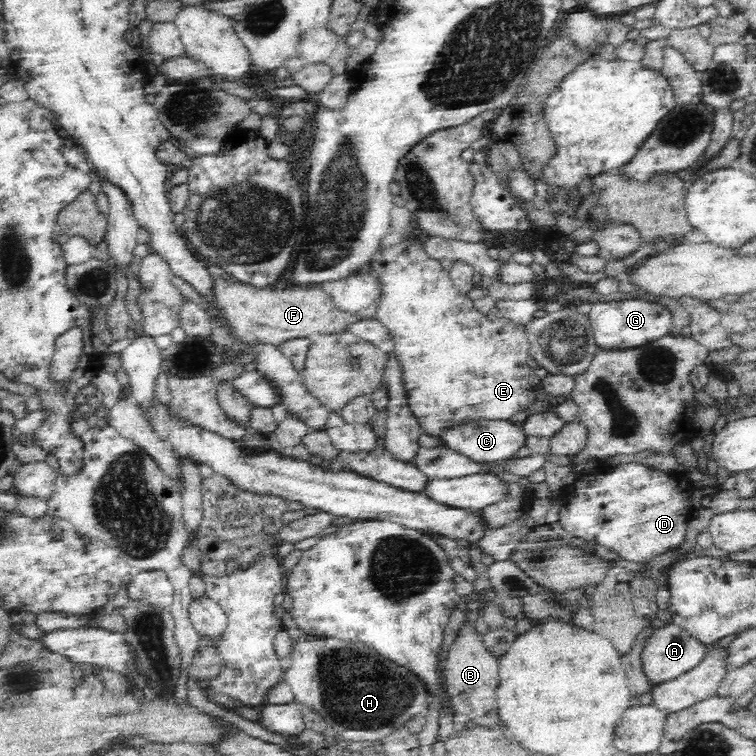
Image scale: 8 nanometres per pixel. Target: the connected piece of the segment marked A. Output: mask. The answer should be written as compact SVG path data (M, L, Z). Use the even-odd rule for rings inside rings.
M673 622L668 623L655 629L648 637L641 654L642 666L650 682L659 685L669 680L674 680L677 676L694 668L704 658L706 648L706 645L690 637L686 631L676 626Z

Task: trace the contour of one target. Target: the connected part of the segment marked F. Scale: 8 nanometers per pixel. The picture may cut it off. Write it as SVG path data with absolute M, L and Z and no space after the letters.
M214 278L214 296L222 317L232 329L234 337L248 345L261 343L282 345L294 338L310 335L344 333L362 318L339 310L333 303L326 286L294 286L286 289L256 288L239 283L234 278Z

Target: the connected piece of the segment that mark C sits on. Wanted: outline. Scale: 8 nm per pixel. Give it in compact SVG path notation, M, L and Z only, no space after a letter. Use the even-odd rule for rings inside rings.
M472 421L456 425L445 430L439 438L445 447L458 452L476 462L498 462L509 460L518 452L519 448L526 446L523 426L516 426L511 421Z

